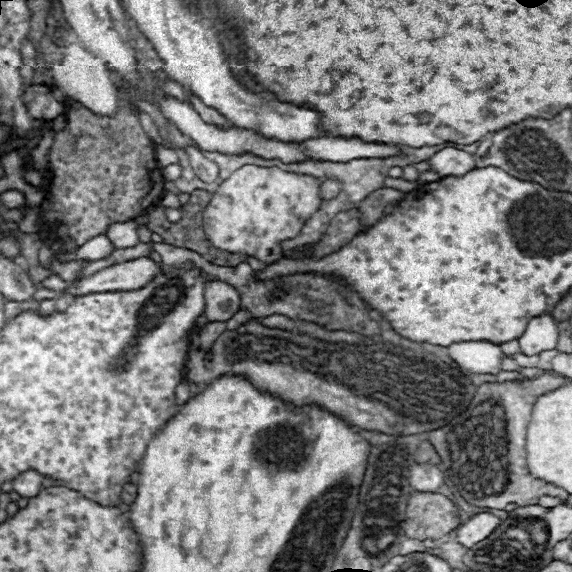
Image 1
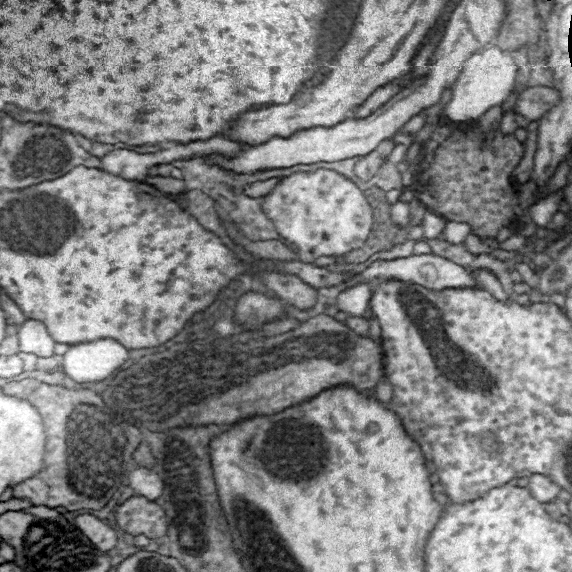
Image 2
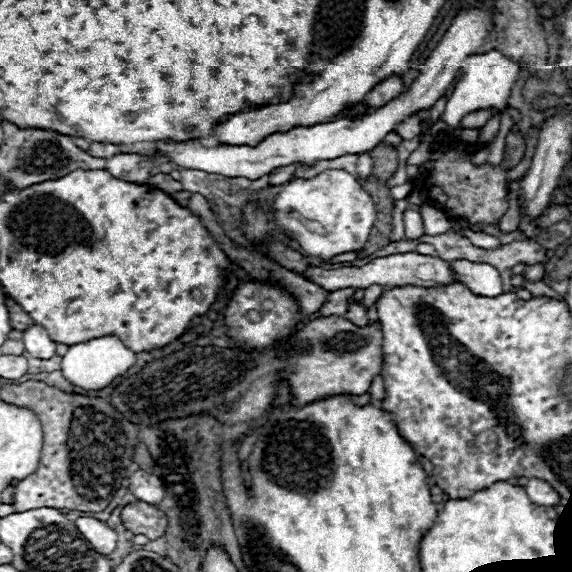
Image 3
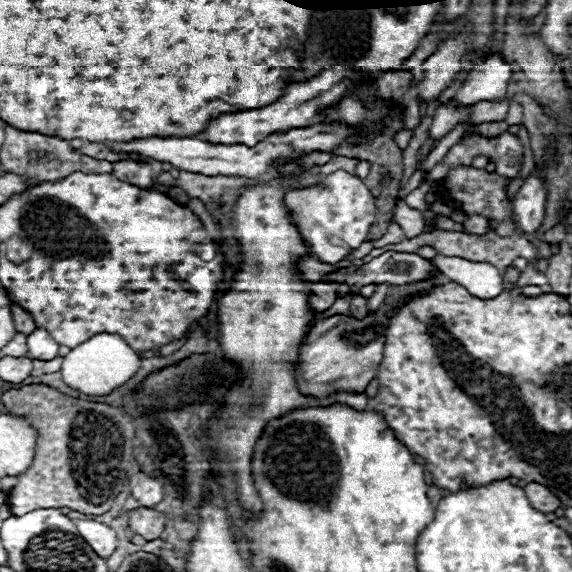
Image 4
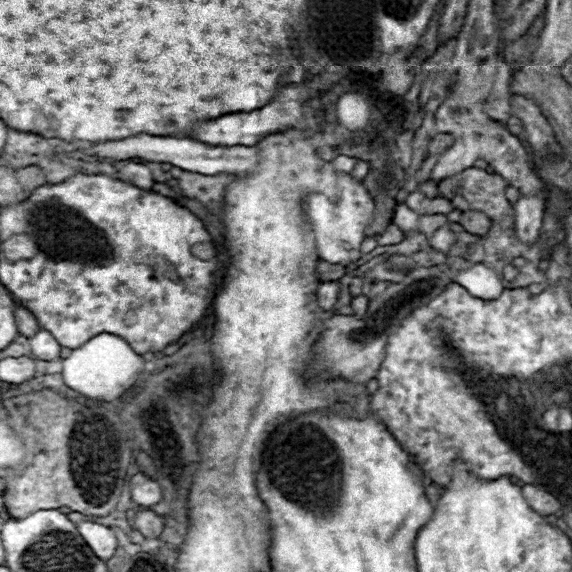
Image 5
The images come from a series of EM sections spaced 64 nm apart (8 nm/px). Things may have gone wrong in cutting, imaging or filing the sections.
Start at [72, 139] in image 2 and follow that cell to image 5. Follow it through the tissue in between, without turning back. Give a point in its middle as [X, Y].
[22, 150]

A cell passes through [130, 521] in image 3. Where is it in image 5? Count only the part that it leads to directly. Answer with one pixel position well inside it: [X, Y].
[149, 524]

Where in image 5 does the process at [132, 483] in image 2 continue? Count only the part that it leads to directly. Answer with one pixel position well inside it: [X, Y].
[143, 492]

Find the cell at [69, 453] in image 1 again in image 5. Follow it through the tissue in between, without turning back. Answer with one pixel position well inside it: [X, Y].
[528, 386]

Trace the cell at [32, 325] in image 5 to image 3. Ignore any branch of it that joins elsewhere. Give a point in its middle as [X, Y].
[20, 320]

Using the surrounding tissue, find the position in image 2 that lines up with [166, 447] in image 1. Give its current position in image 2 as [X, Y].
[405, 447]

